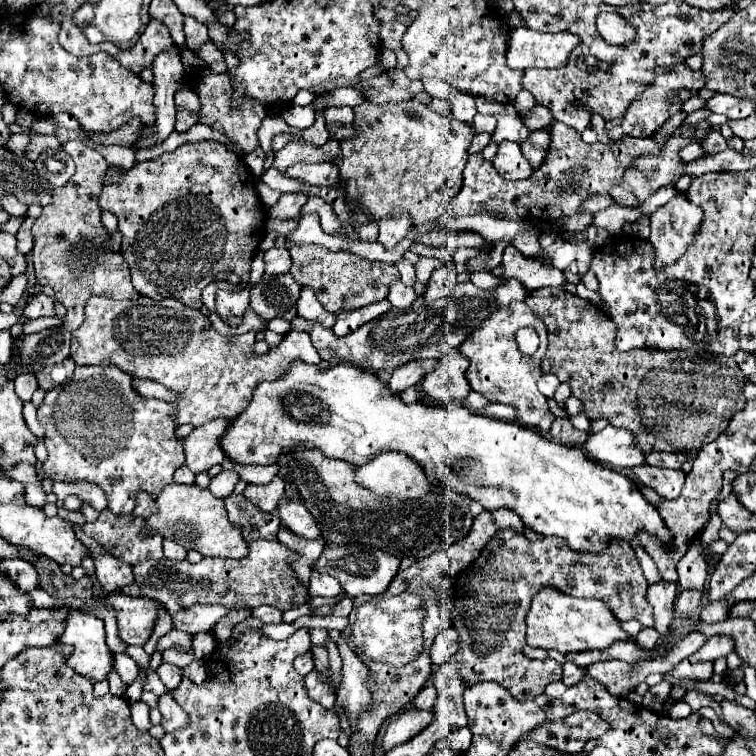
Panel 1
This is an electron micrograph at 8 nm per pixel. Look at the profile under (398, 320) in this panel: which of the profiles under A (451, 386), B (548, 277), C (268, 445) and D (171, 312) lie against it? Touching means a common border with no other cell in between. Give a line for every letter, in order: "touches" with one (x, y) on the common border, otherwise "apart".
A: touches (447, 353)
B: touches (519, 281)
C: touches (353, 365)
D: touches (314, 346)

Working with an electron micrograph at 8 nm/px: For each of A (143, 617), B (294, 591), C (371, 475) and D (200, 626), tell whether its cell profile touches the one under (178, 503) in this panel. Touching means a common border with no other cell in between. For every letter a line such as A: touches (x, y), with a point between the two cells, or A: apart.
A: apart
B: touches (230, 557)
C: apart
D: apart

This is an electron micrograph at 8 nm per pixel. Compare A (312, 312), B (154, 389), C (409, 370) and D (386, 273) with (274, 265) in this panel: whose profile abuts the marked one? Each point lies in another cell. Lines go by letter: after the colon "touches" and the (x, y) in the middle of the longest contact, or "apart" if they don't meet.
A: apart
B: apart
C: apart
D: touches (290, 257)

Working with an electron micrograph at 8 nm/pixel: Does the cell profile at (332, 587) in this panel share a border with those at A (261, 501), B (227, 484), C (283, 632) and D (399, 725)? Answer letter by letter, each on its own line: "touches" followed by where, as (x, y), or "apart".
A: apart
B: apart
C: apart
D: apart

